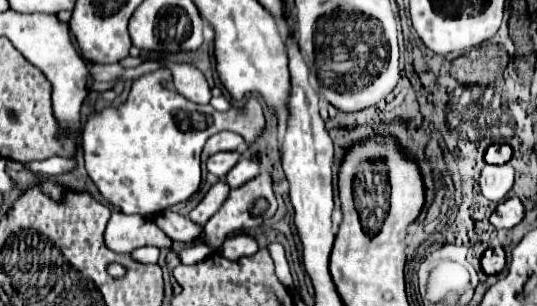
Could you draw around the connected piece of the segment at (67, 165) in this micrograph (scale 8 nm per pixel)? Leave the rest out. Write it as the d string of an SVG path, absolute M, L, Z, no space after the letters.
M52 156L52 158L48 158L48 160L28 162L28 164L22 164L22 166L24 166L24 170L28 170L28 172L36 172L36 174L44 174L44 176L58 176L58 174L64 174L64 172L74 170L76 162L74 162L74 160L60 158L60 156Z

